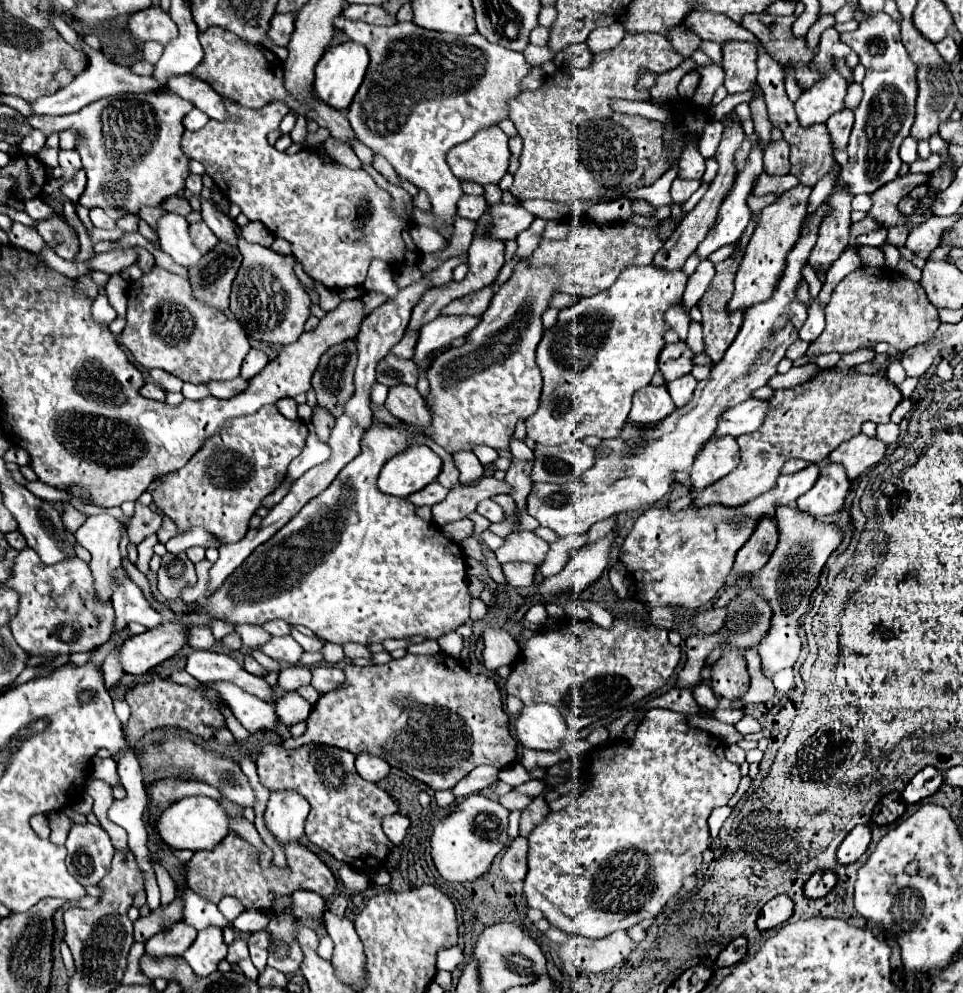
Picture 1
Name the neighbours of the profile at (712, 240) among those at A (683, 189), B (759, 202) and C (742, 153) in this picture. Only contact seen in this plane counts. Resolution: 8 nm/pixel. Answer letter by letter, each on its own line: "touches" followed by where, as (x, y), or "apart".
A: apart
B: touches (748, 205)
C: touches (747, 158)

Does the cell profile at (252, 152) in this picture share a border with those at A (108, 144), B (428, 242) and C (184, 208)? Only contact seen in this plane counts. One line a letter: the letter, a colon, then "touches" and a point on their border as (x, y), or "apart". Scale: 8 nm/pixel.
A: touches (181, 148)
B: touches (413, 240)
C: apart

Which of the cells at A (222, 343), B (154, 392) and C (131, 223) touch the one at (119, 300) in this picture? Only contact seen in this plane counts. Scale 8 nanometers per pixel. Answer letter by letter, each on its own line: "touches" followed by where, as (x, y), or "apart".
A: touches (126, 299)
B: apart
C: apart

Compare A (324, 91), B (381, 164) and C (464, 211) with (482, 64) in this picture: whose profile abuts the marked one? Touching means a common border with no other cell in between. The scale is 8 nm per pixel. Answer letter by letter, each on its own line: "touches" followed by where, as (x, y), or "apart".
A: touches (365, 70)
B: touches (389, 163)
C: touches (457, 202)

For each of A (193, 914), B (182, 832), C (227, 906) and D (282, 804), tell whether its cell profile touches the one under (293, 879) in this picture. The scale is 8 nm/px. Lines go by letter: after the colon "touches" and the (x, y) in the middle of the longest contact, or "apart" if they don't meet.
A: touches (201, 897)
B: touches (215, 846)
C: touches (233, 897)
D: touches (290, 841)

